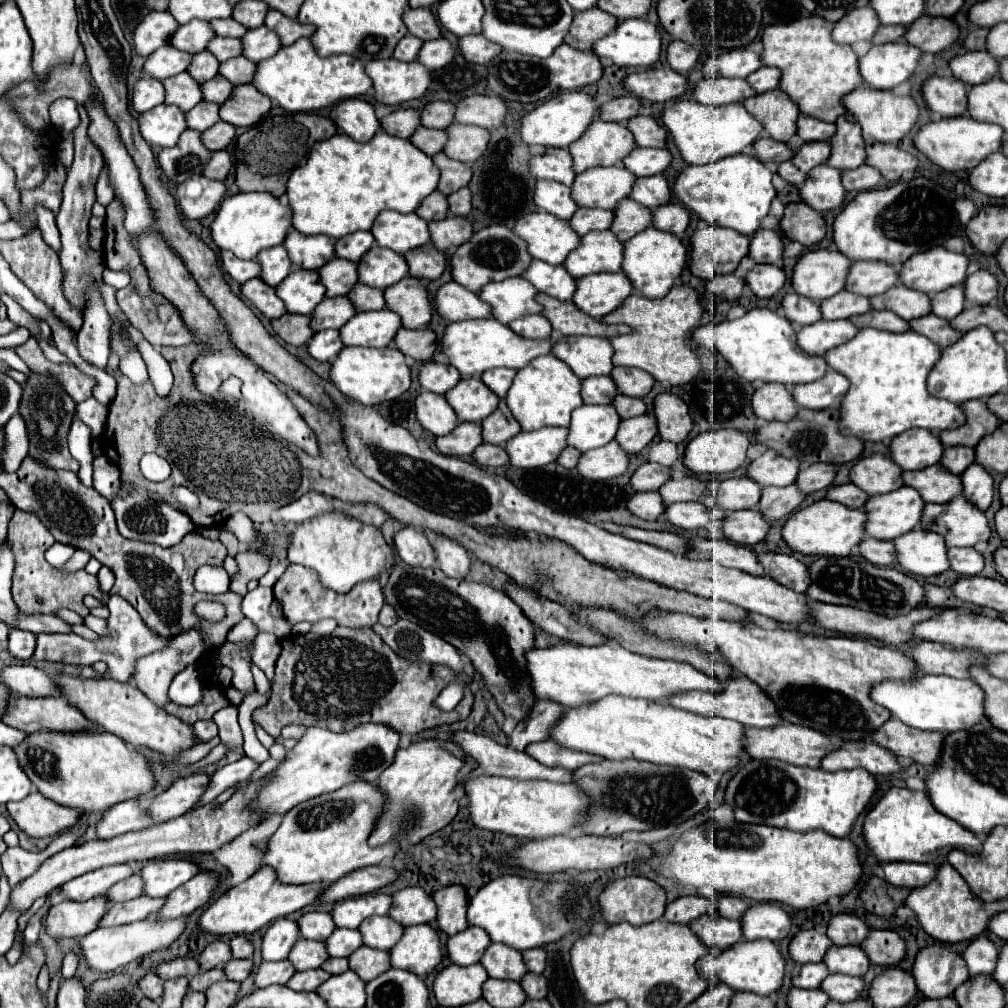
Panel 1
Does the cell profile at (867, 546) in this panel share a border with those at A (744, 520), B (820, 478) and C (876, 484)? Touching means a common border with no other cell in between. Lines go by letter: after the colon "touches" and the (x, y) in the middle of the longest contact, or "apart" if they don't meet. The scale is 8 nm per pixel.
A: apart
B: apart
C: apart

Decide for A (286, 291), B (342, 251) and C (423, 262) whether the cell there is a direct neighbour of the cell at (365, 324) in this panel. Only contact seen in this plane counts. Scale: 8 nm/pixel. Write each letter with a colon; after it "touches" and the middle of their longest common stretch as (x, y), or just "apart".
A: apart
B: apart
C: apart

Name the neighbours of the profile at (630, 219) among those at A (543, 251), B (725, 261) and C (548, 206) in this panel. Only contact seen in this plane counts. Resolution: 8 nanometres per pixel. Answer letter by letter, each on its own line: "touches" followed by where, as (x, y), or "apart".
A: apart
B: apart
C: apart

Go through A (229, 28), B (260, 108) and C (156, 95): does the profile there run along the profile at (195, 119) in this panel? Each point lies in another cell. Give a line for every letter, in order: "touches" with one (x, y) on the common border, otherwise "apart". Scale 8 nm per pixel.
A: apart
B: touches (218, 112)
C: apart

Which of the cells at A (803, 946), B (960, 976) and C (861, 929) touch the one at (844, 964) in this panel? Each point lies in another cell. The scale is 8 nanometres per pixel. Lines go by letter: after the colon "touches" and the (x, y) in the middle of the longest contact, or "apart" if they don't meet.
A: touches (826, 952)
B: apart
C: touches (846, 944)

